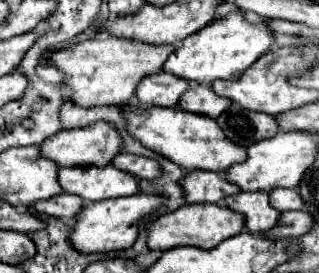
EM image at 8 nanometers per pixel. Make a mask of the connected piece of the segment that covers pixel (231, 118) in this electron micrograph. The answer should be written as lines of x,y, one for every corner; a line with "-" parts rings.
232,103
228,111
224,111
224,115
216,117
216,123
224,131
224,135
240,147
250,147
252,143
270,139
278,133
274,117
256,111
244,111
236,103

